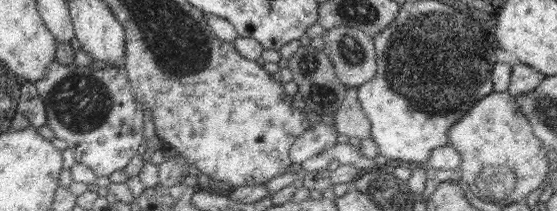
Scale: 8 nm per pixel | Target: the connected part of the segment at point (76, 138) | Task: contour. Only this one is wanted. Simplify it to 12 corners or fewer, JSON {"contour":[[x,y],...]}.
{"contour":[[57,61],[34,83],[47,126],[109,177],[145,139],[120,65]]}

